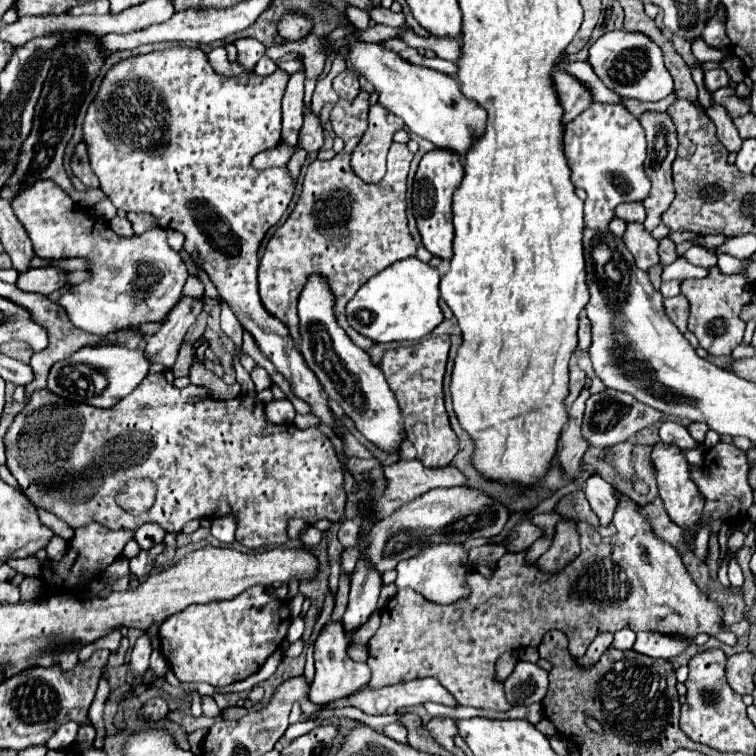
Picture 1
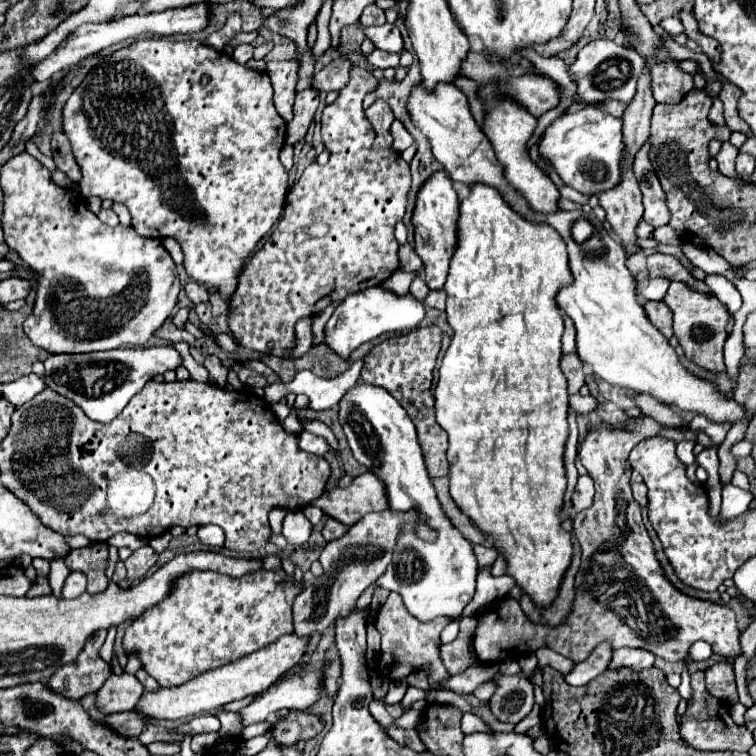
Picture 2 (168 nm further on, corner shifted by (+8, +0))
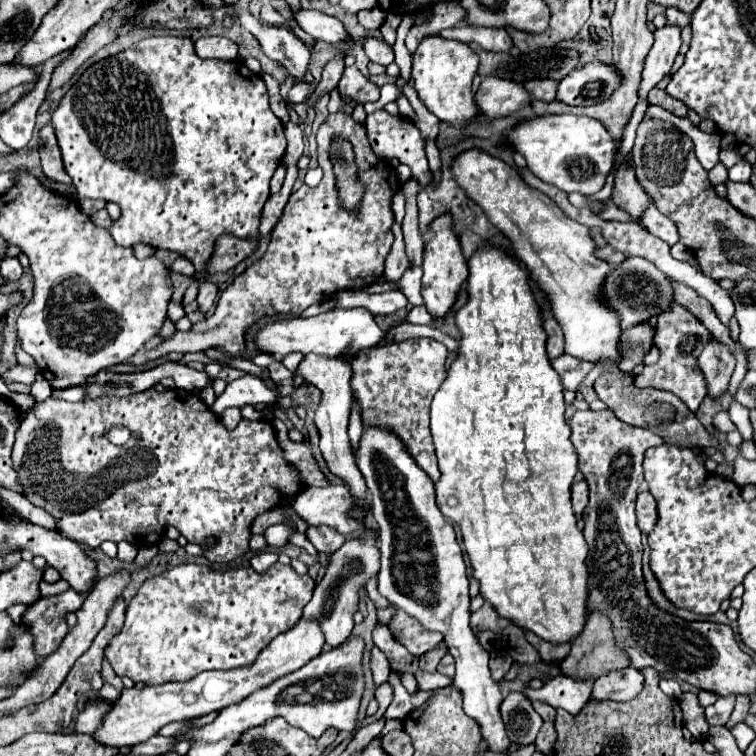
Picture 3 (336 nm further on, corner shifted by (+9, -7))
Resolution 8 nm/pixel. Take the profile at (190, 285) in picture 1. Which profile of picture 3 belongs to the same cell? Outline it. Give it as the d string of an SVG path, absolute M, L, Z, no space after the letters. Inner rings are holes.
M210 282L202 284L200 290L198 290L198 296L196 296L198 310L200 310L200 312L208 312L208 310L212 308L212 304L214 304L216 294L218 294L218 286L216 286L216 284L210 284Z

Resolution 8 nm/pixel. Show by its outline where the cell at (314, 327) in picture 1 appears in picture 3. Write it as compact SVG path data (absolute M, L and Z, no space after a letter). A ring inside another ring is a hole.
M364 426L354 458L366 480L380 534L382 568L378 574L378 592L424 628L444 634L448 652L456 660L454 686L464 692L464 712L480 724L482 738L486 738L490 750L506 750L510 740L498 712L502 694L490 676L490 652L484 650L470 630L468 568L452 524L436 506L434 482L416 464L402 438L386 426Z

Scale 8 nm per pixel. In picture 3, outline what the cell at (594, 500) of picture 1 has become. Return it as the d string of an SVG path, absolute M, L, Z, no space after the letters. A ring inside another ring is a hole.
M584 480L572 484L572 508L574 508L574 514L580 516L582 510L586 508L586 504L588 504L588 484Z

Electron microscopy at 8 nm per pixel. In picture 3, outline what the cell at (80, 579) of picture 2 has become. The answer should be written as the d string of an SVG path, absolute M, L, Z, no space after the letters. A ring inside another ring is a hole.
M68 588L64 594L52 597L40 597L22 616L22 624L32 624L32 632L36 636L36 652L40 656L48 656L52 650L60 646L62 636L68 632L65 617L70 612L76 612L84 594Z

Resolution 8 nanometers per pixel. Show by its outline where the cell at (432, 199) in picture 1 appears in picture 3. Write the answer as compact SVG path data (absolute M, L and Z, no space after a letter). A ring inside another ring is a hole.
M444 212L442 216L434 218L428 224L428 232L432 232L434 236L424 246L422 298L424 298L424 306L428 308L430 314L434 314L438 318L444 318L444 314L452 308L452 304L456 300L458 288L468 278L468 266L466 266L466 258L462 254L460 240L458 240L458 236L454 232L454 220L452 220L450 212Z

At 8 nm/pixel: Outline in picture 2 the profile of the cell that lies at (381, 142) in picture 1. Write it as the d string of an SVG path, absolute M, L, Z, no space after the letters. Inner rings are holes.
M377 99L367 111L367 119L373 123L373 129L377 133L373 147L381 149L381 147L391 147L393 145L393 137L391 137L391 123L393 123L393 111L391 107L383 101Z

